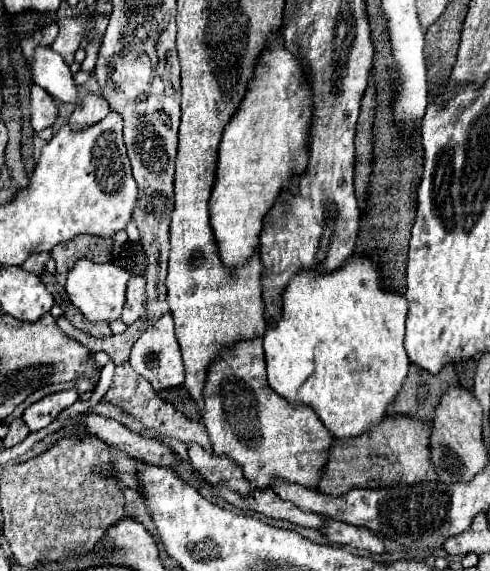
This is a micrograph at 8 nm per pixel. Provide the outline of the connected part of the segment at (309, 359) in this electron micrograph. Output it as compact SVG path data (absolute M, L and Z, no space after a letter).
M351 257L341 269L327 277L315 277L313 271L301 271L285 291L283 317L275 325L267 325L263 337L271 389L291 405L311 407L331 435L339 439L363 435L383 421L411 365L403 347L407 315L405 297L383 289L377 269L373 269L369 261L357 261L357 257Z

